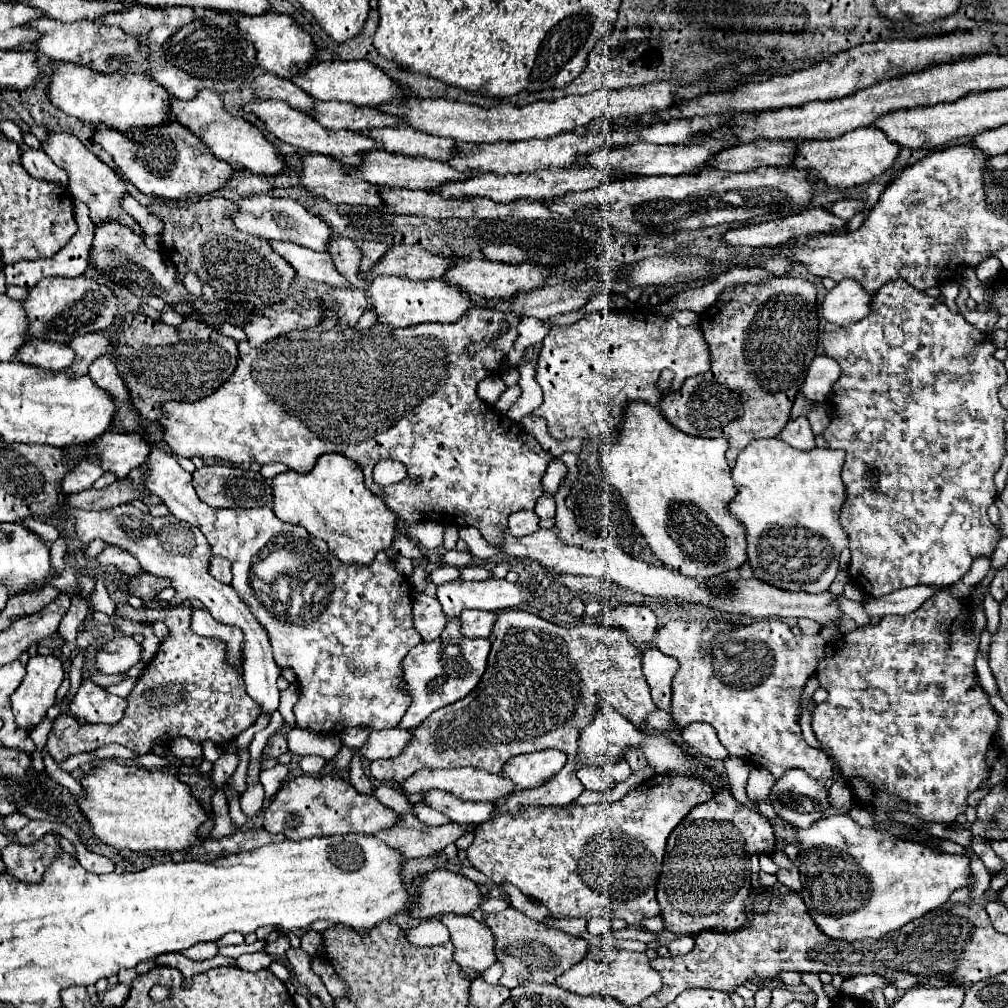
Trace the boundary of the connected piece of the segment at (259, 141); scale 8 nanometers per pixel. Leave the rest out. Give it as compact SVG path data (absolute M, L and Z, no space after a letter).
M200 90L188 102L174 98L170 102L170 112L174 114L176 122L180 122L194 136L198 136L216 154L216 158L226 160L230 166L234 164L236 168L246 168L246 170L252 170L254 174L272 174L272 176L276 176L284 170L282 156L264 138L264 134L256 126L248 124L244 118L238 118L238 116L224 112L220 96L214 94L212 90Z

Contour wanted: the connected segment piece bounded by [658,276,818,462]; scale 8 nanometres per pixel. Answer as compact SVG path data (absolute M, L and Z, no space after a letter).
M792 276L768 278L756 286L746 284L726 288L718 300L700 314L700 330L710 350L710 370L688 378L678 392L664 394L658 408L668 422L686 434L726 438L726 458L728 462L734 462L752 440L778 436L790 420L794 398L818 348L816 288L812 282Z

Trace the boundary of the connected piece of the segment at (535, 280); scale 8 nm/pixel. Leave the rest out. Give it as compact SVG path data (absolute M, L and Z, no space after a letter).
M458 258L458 260L452 260L452 264L446 270L446 274L442 276L442 280L446 280L450 286L456 286L458 290L462 290L464 294L470 294L470 296L476 294L482 298L510 298L522 290L532 290L534 286L540 286L548 276L550 276L548 270L542 270L534 264L510 266L510 264L490 262L490 260L482 260L482 258Z

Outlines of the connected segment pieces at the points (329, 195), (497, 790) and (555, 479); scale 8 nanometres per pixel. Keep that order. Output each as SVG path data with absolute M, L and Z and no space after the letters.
M306 154L300 158L300 164L300 186L328 202L352 206L378 206L378 202L382 202L378 198L378 188L348 174L348 168L340 166L340 162L328 160L320 154Z
M454 768L454 770L422 770L410 776L402 786L406 794L424 794L424 790L440 788L456 794L462 800L486 800L494 802L516 790L514 782L500 774L490 774L478 768Z
M556 458L554 462L550 462L550 466L548 466L548 470L546 470L544 478L542 478L544 494L556 496L558 490L560 490L560 486L566 480L566 474L568 474L568 470L566 470L566 466L564 466L564 462L560 458Z

